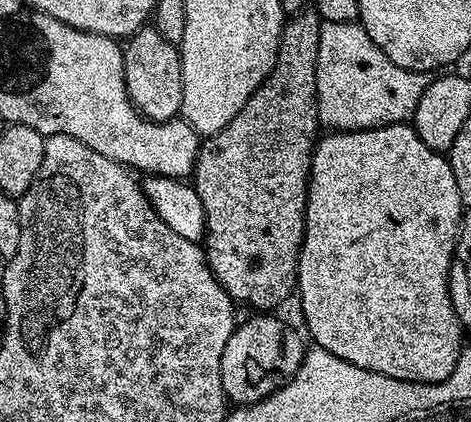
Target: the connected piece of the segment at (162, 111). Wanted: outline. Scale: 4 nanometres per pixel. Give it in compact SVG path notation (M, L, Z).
M146 26L128 37L123 51L125 93L129 95L129 100L137 107L138 112L147 120L178 119L183 102L183 66L180 47L167 42L167 38L159 34L159 30Z

